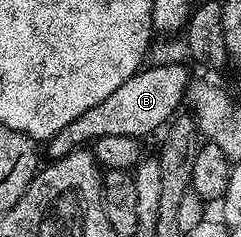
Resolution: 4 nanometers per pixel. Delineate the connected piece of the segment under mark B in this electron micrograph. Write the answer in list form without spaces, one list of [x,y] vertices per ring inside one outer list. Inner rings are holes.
[[[169,63],[166,67],[149,66],[142,66],[126,83],[119,85],[119,89],[115,89],[115,93],[111,93],[107,101],[95,105],[95,109],[87,109],[83,117],[77,117],[75,121],[71,121],[71,125],[48,140],[48,158],[61,159],[101,137],[131,137],[137,141],[140,140],[140,135],[149,135],[157,130],[160,132],[178,114],[177,106],[184,99],[186,101],[190,94],[191,81],[188,69],[181,63]]]

